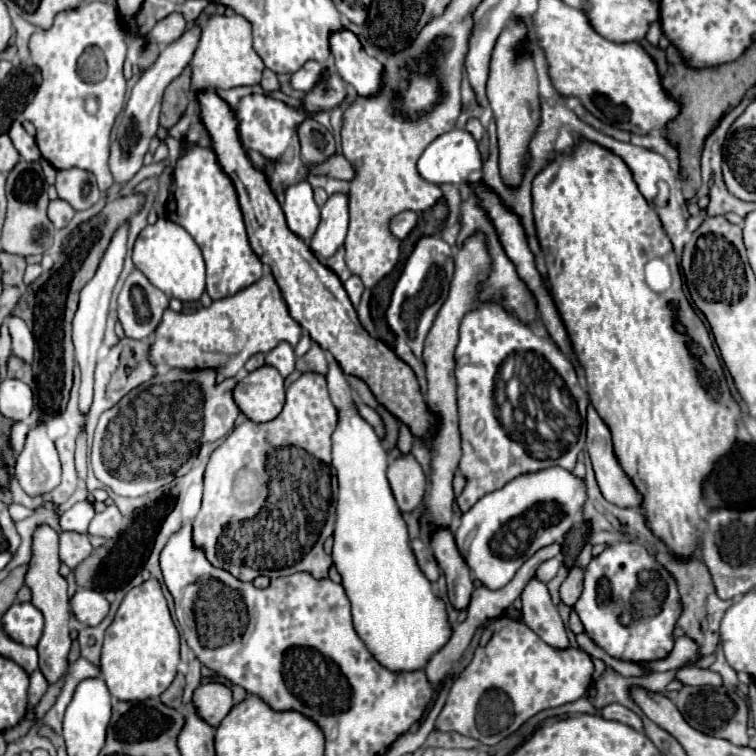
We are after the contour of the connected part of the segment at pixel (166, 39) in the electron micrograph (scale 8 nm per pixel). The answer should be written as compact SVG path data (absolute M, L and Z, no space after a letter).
M172 13L166 19L162 19L162 21L156 23L156 27L152 29L152 39L156 43L168 45L168 43L176 41L184 33L184 29L186 29L184 17L180 13Z

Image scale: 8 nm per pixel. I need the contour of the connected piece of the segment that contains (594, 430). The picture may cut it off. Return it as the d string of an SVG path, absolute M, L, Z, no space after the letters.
M588 405L588 439L586 439L586 447L594 465L594 473L596 473L596 481L600 485L600 491L604 495L606 501L618 505L618 507L642 507L642 493L636 489L634 481L628 477L628 473L622 469L616 453L614 453L614 445L612 445L612 437L610 437L610 429L608 425L600 419L600 415L596 413L596 409L592 405Z

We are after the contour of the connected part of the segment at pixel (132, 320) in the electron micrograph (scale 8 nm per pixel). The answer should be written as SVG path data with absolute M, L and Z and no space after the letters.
M134 269L118 295L118 319L126 337L138 341L152 337L168 303L170 299L156 289L142 271Z

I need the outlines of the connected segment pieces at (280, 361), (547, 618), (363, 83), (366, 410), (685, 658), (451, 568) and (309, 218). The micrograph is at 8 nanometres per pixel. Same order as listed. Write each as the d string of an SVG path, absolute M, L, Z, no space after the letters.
M286 341L276 345L270 353L266 353L266 365L274 365L282 373L282 377L288 377L294 371L294 363L296 363L294 349Z
M532 577L522 591L522 617L534 633L548 641L548 645L556 645L558 649L568 647L566 629L550 599L548 587L536 577Z
M346 27L332 35L334 67L360 97L376 97L382 91L384 67L378 59L364 53L358 37Z
M356 401L354 405L356 405L356 411L360 413L360 417L366 419L366 421L374 427L374 431L376 431L376 435L378 435L380 439L384 439L384 437L386 437L386 429L384 429L384 421L382 421L382 417L380 417L372 407L368 407L368 405L360 403L360 401Z
M682 635L682 637L674 639L674 649L664 661L652 661L652 663L640 663L640 665L650 667L652 671L672 671L672 669L680 669L688 663L694 663L698 659L700 659L698 643L694 639L690 639L688 635Z
M438 529L432 533L430 539L434 557L440 565L440 569L446 575L446 585L448 585L448 599L454 609L462 611L468 607L474 585L470 577L470 569L464 565L464 559L460 557L452 531L450 529Z
M300 181L286 189L286 201L282 211L286 215L288 227L304 241L310 241L312 233L320 221L320 209L314 203L314 191L308 181Z

